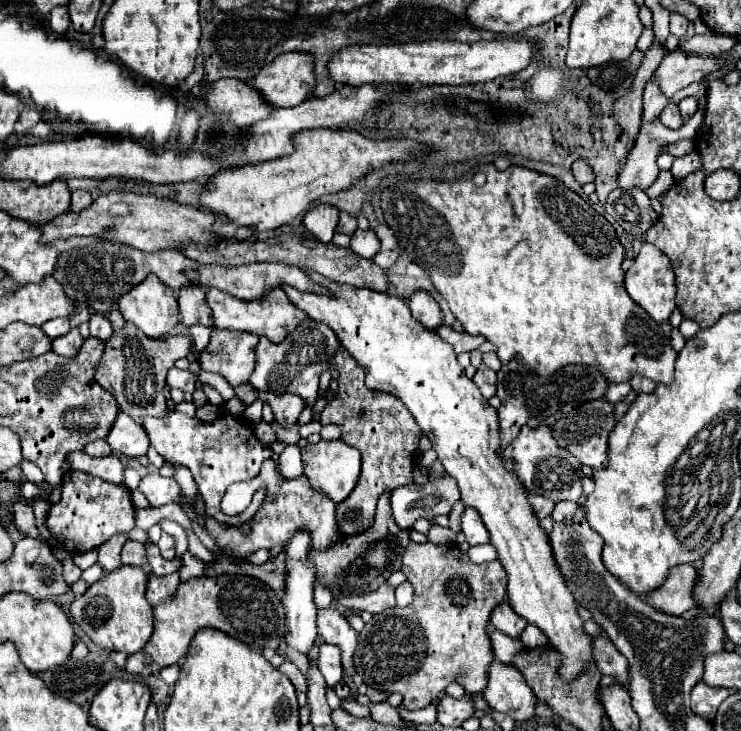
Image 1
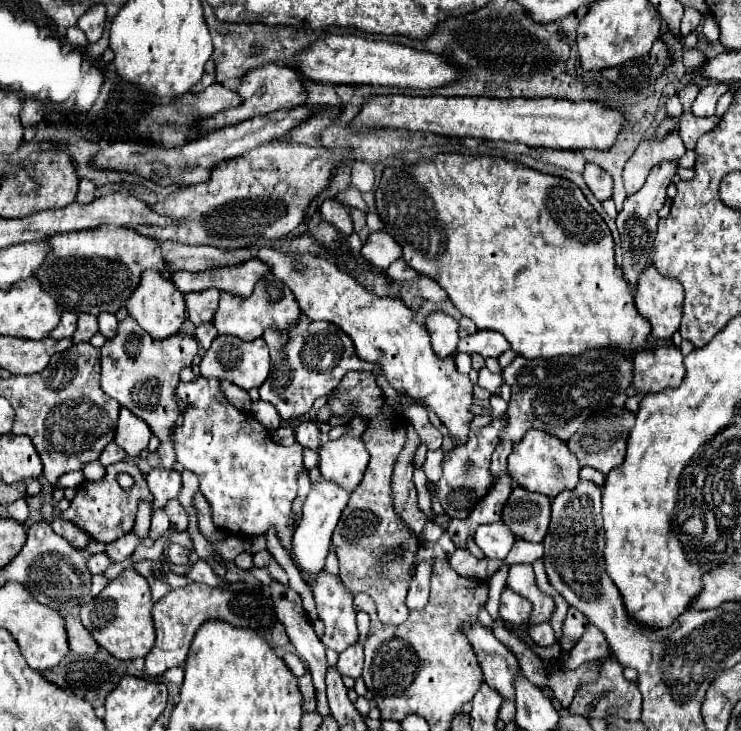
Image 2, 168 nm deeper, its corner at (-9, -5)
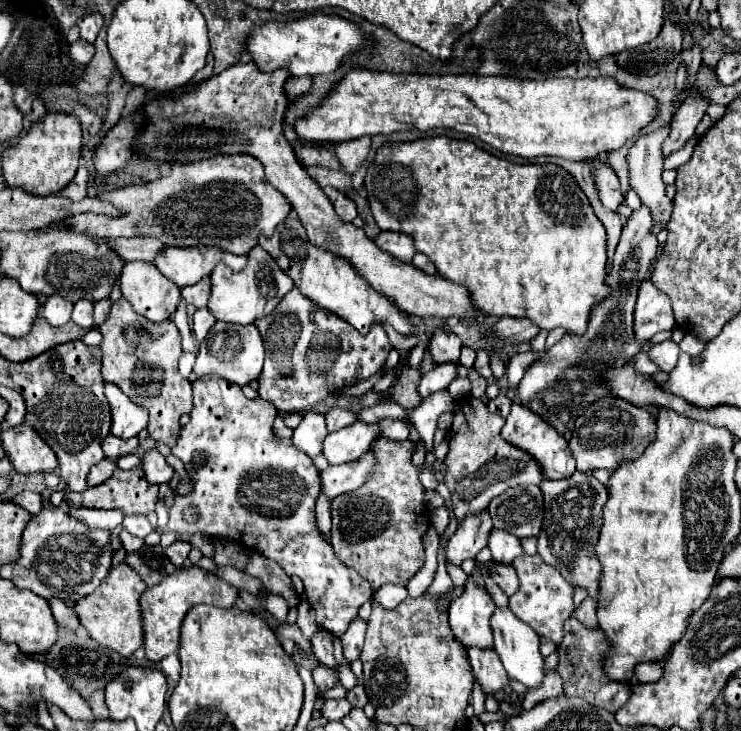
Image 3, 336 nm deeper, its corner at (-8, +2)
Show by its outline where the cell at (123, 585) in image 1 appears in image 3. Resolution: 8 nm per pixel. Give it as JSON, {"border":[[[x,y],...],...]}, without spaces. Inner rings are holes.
{"border":[[[121,562],[119,566],[111,568],[109,576],[101,582],[101,586],[93,594],[81,598],[75,604],[75,612],[97,644],[117,650],[123,656],[131,656],[137,648],[143,646],[143,616],[139,598],[145,590],[147,584],[141,580],[141,576],[137,576],[133,568]]]}

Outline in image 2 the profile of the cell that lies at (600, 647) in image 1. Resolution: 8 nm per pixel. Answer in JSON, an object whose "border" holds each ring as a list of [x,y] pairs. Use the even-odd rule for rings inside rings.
{"border":[[[590,625],[586,629],[586,633],[580,637],[578,645],[562,657],[562,665],[566,669],[574,669],[574,667],[580,667],[582,663],[586,661],[594,661],[594,659],[604,659],[610,655],[610,647],[608,647],[608,641],[606,637],[602,635],[602,631],[598,631],[598,627]]]}

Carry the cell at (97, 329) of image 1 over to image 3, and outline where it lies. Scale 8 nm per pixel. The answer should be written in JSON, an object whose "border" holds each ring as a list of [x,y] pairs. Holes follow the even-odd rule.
{"border":[[[101,300],[101,304],[95,304],[95,324],[101,326],[109,318],[111,300]]]}

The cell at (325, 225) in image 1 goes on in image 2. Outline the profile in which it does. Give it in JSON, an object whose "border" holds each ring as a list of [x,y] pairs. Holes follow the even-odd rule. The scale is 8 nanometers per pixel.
{"border":[[[326,199],[326,201],[320,205],[320,215],[322,215],[322,219],[334,223],[344,237],[352,233],[350,213],[344,209],[344,205],[342,205],[340,201],[336,201],[336,199]]]}

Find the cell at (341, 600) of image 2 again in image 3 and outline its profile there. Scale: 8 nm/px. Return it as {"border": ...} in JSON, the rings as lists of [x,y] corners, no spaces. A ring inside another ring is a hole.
{"border":[[[201,376],[193,382],[193,410],[187,426],[181,428],[179,440],[173,448],[173,454],[183,460],[187,466],[195,490],[189,496],[179,496],[177,506],[169,512],[169,522],[163,530],[157,532],[179,532],[179,534],[205,534],[217,538],[229,538],[241,542],[247,548],[255,548],[267,558],[275,560],[289,576],[299,576],[305,584],[309,604],[315,610],[317,624],[329,630],[333,636],[343,636],[349,622],[355,620],[357,610],[363,602],[373,596],[373,590],[367,580],[357,572],[347,568],[337,560],[329,542],[315,528],[315,502],[317,502],[317,484],[319,470],[313,466],[313,460],[297,450],[291,440],[277,438],[273,434],[273,420],[277,410],[265,400],[247,400],[237,384],[227,382],[221,376]],[[191,506],[199,512],[199,520],[193,524],[183,522],[183,510]]]}

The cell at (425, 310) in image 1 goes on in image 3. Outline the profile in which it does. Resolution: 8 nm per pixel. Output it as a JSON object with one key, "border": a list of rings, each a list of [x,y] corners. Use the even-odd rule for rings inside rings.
{"border":[[[437,328],[429,342],[429,352],[435,364],[459,360],[461,354],[461,340],[447,328]]]}

